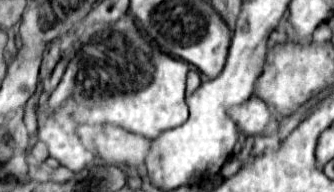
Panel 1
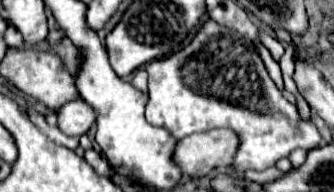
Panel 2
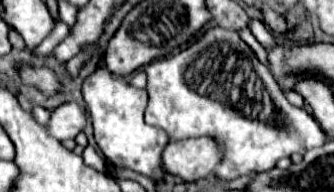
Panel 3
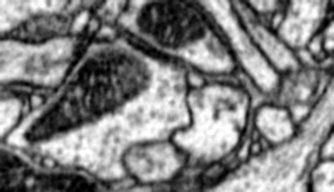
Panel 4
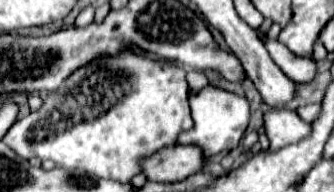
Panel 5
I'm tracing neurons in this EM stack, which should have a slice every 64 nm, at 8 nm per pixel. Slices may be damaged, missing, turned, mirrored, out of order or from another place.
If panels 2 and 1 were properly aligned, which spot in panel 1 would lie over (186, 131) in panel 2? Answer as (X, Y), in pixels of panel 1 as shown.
(147, 131)

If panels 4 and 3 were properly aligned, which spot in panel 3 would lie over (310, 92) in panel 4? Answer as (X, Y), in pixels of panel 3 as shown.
(23, 92)

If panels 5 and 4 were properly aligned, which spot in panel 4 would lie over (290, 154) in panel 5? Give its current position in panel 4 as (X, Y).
(290, 154)

